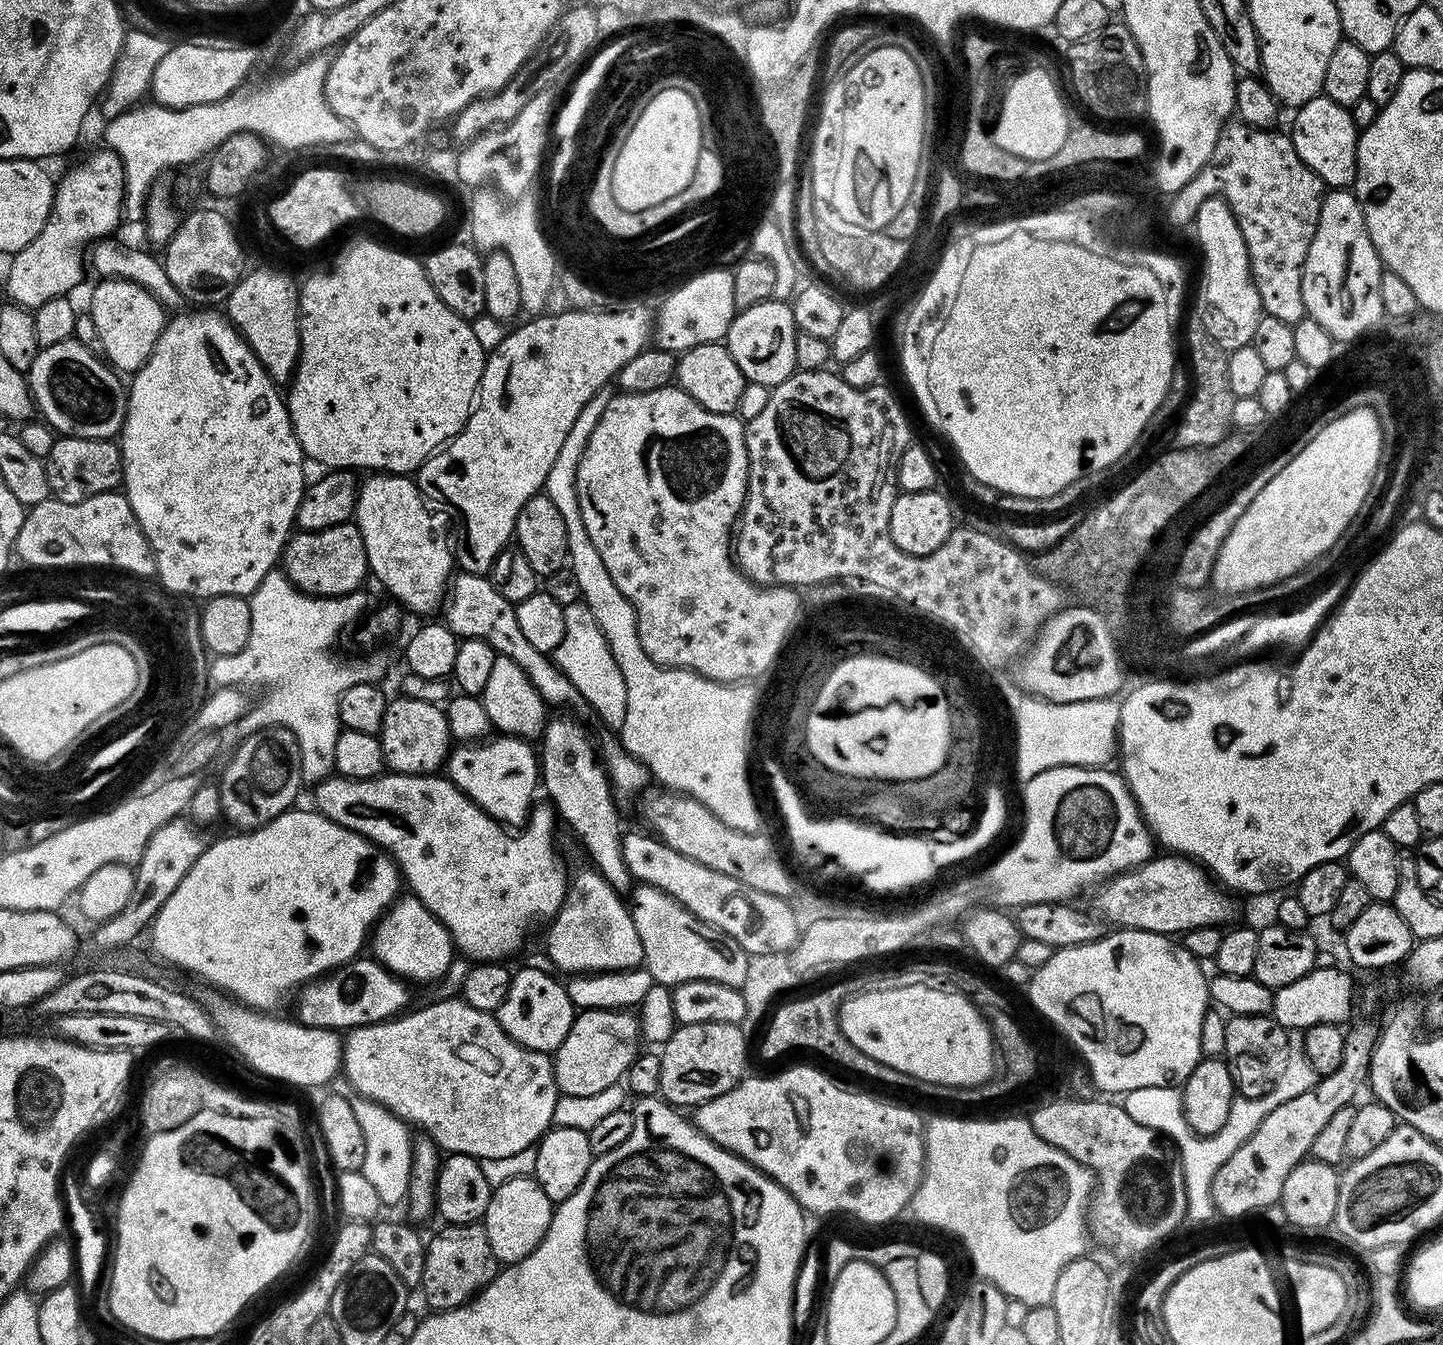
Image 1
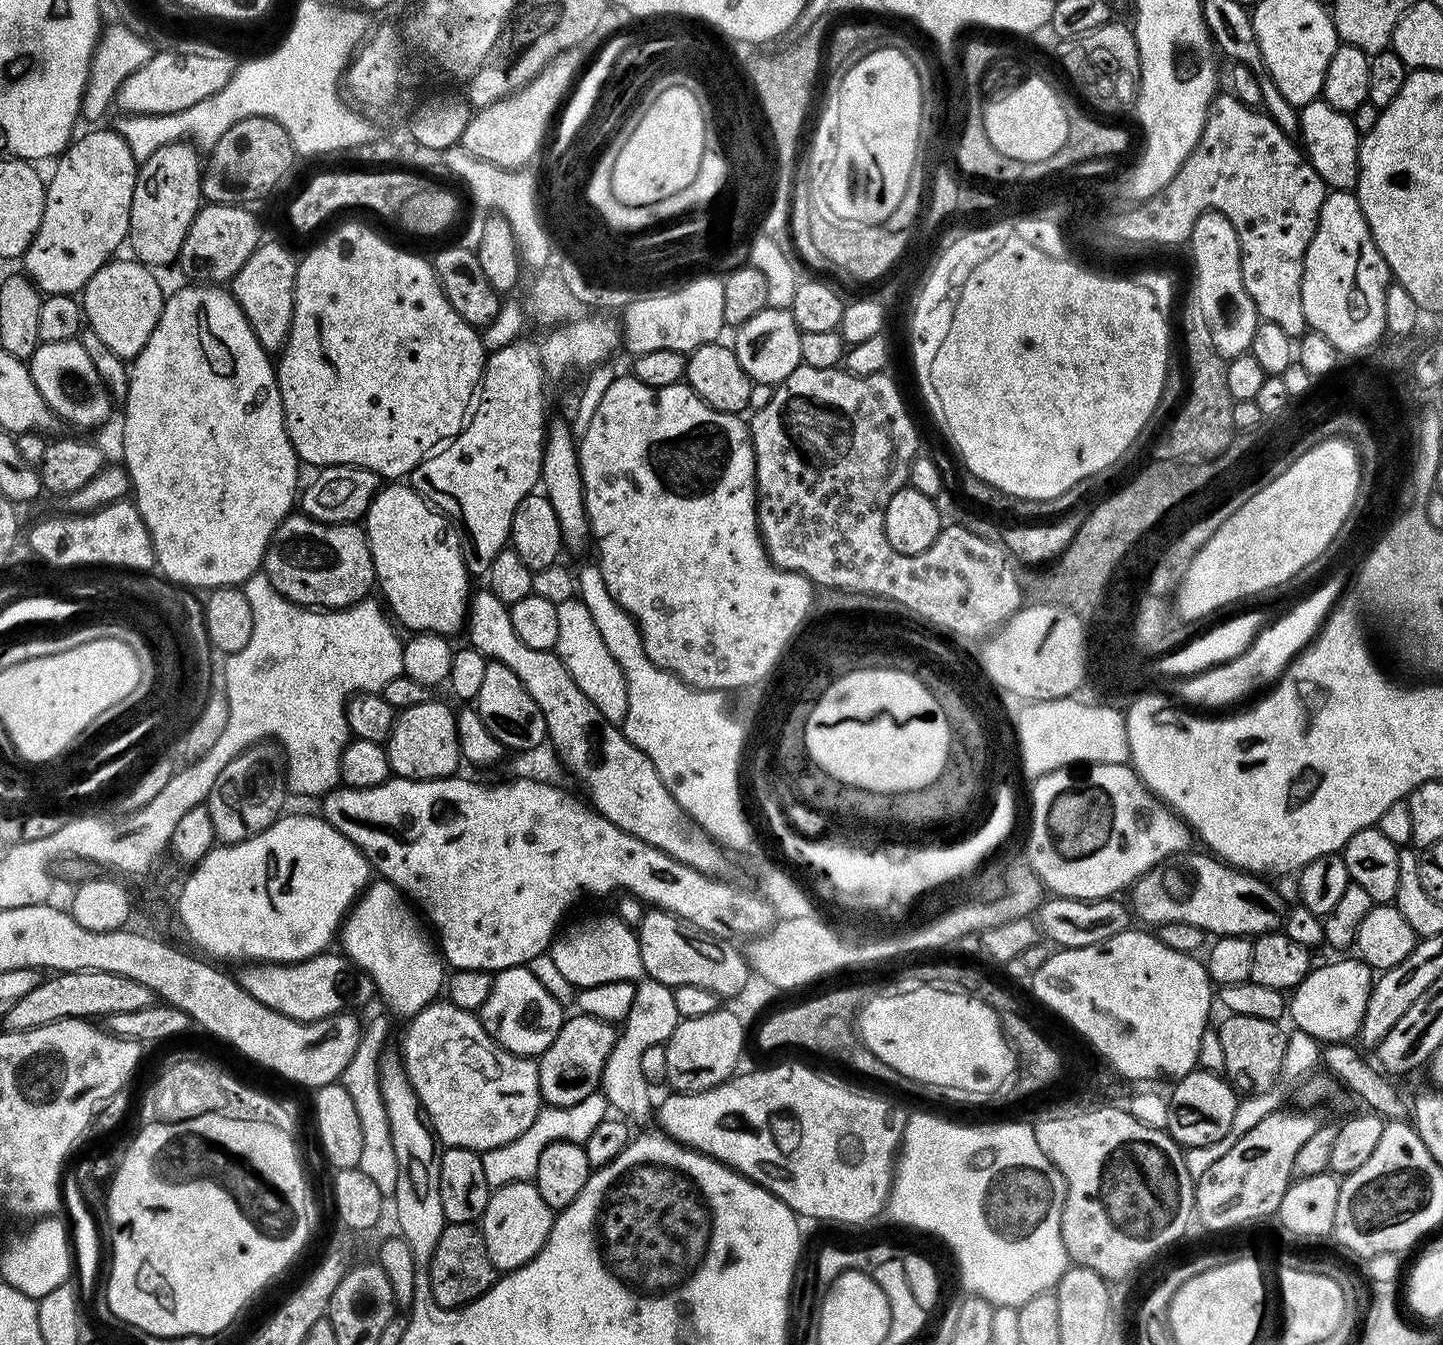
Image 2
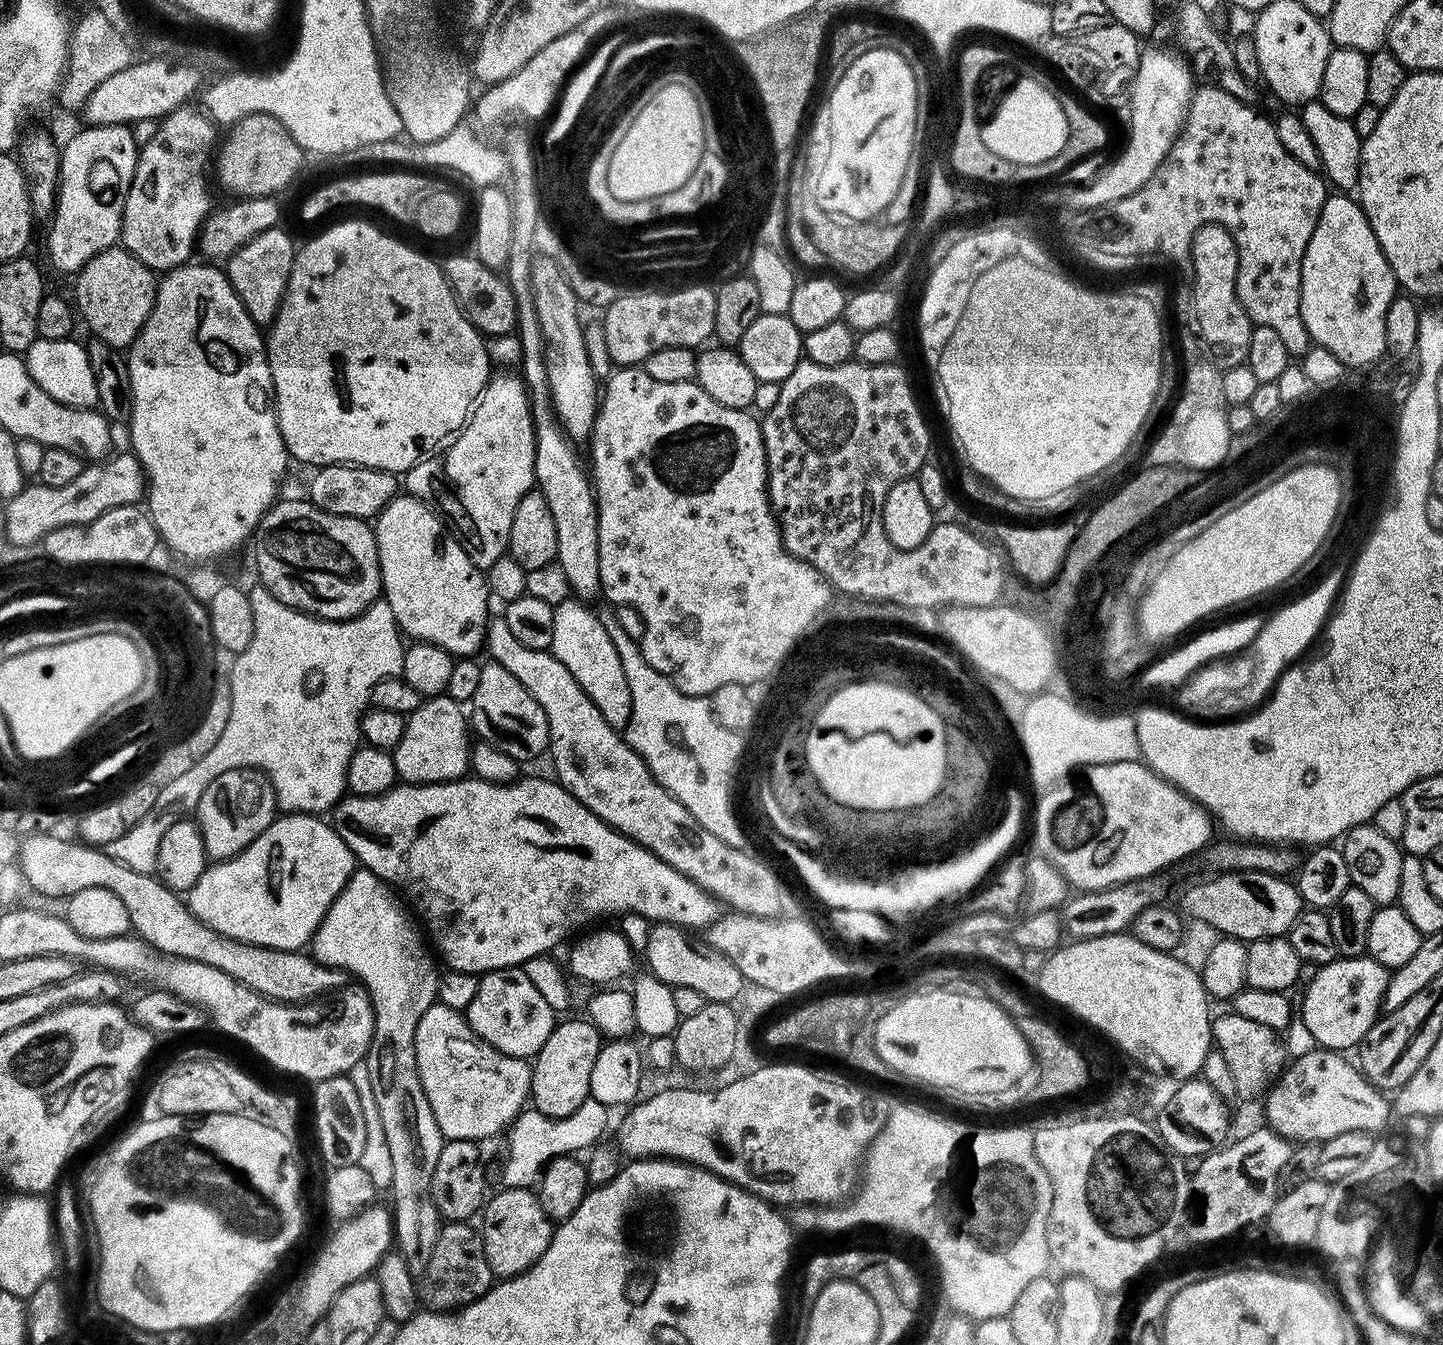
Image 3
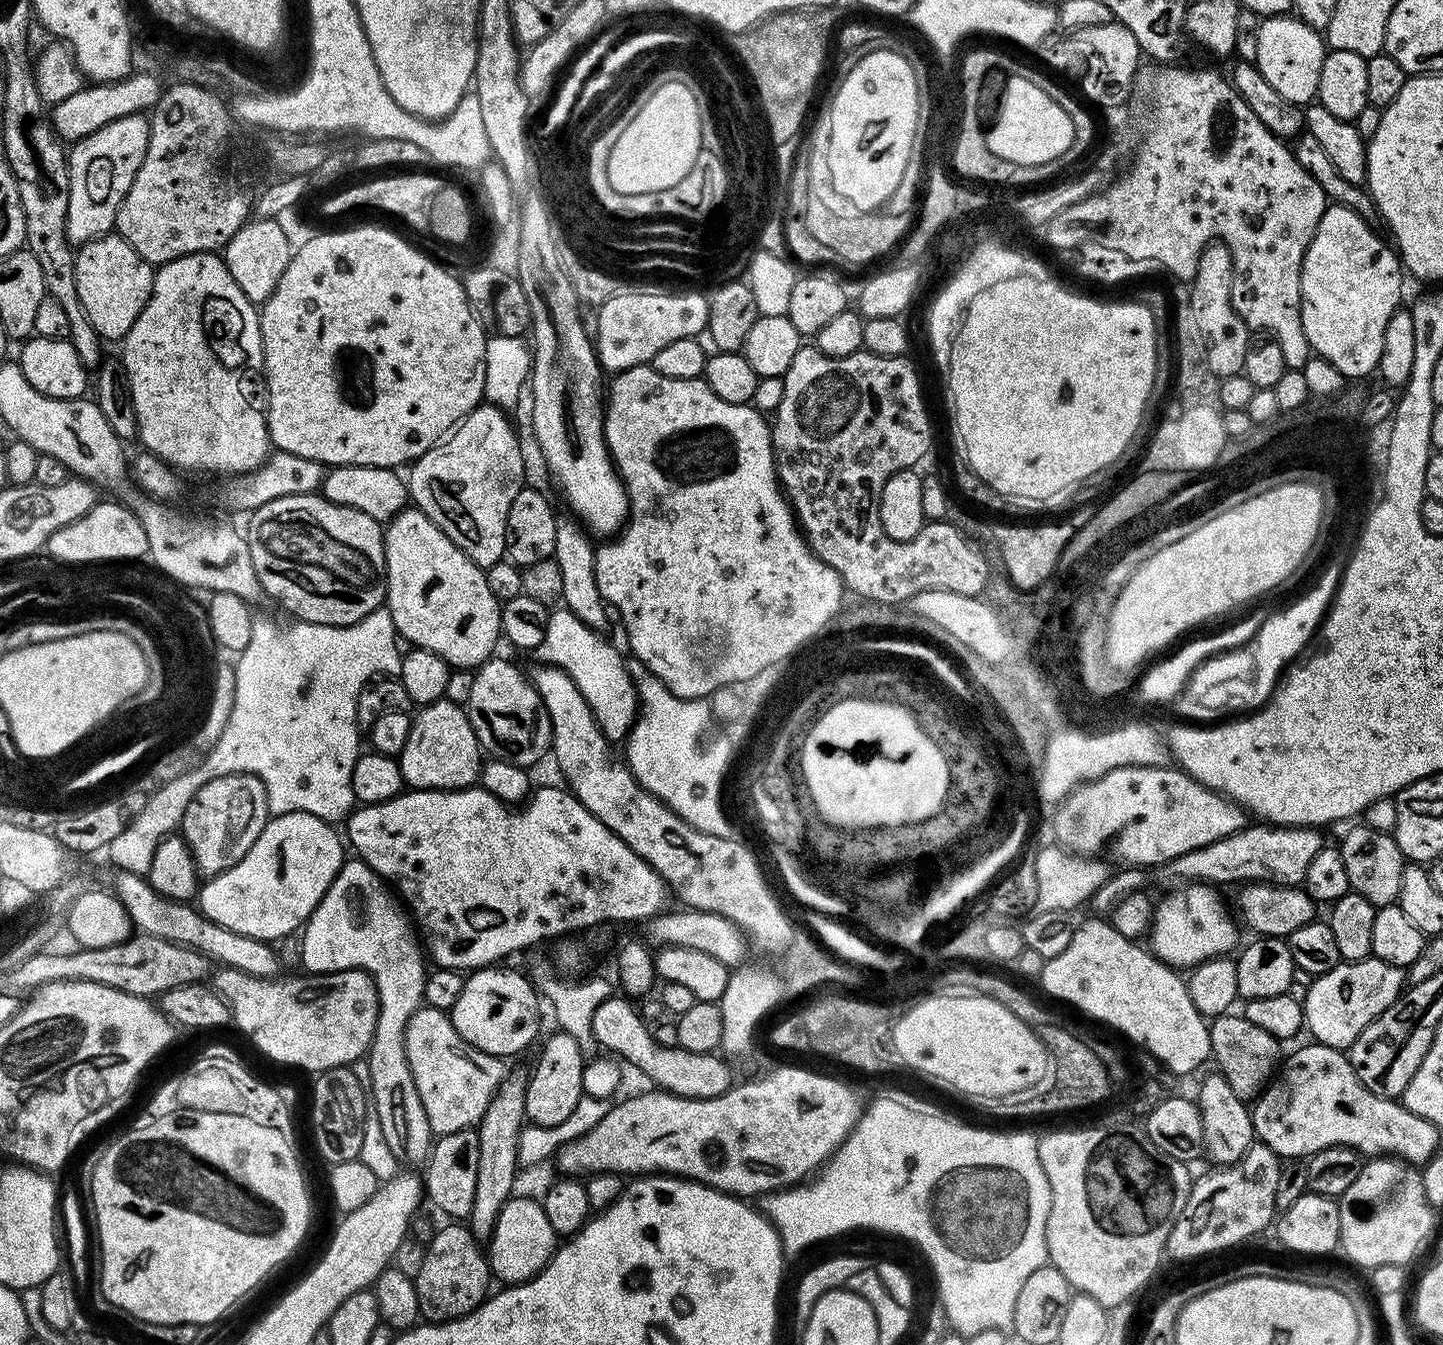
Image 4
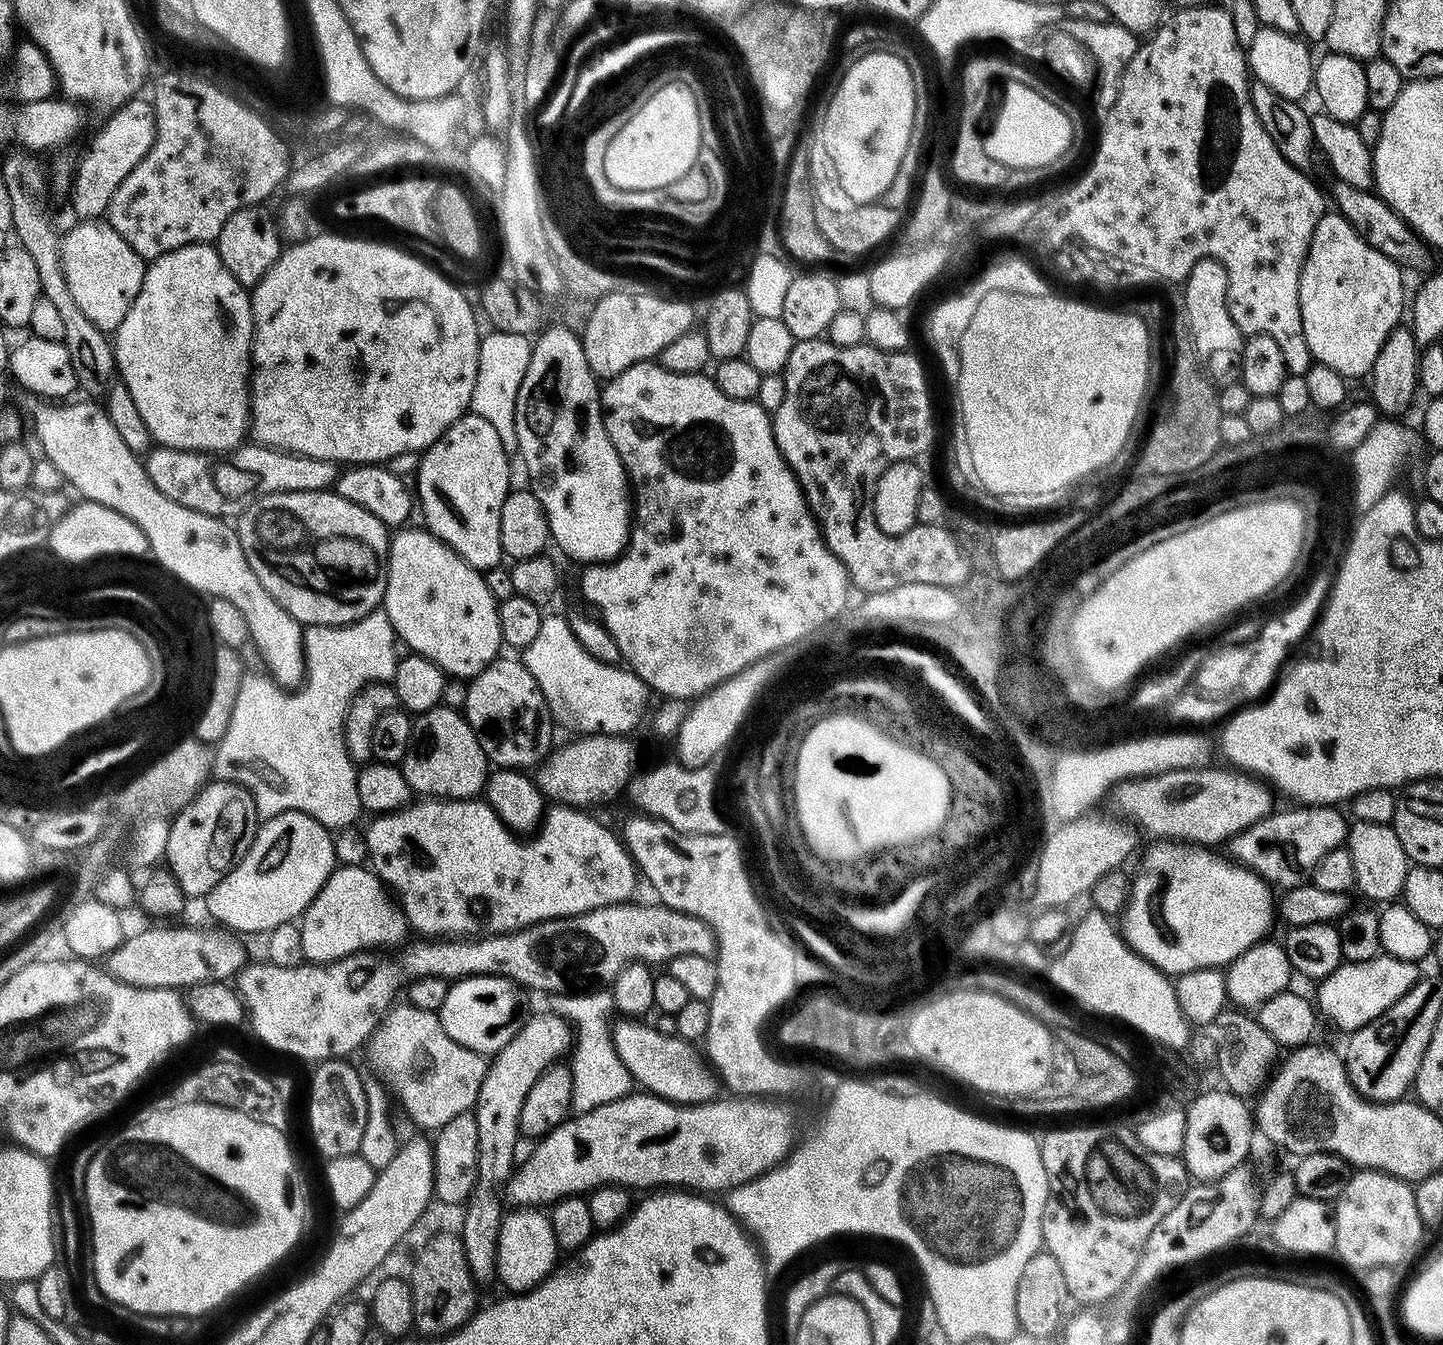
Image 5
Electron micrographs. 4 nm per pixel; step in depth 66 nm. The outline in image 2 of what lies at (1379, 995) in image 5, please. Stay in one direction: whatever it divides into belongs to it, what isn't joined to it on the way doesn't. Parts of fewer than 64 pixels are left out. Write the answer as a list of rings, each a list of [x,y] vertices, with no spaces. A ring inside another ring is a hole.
[[[1336,959],[1340,960],[1333,964],[1324,964],[1321,968],[1313,967],[1308,977],[1290,996],[1290,1020],[1292,1016],[1294,1022],[1292,1024],[1319,1042],[1348,1042],[1359,1037],[1374,983],[1373,969],[1363,960]]]

